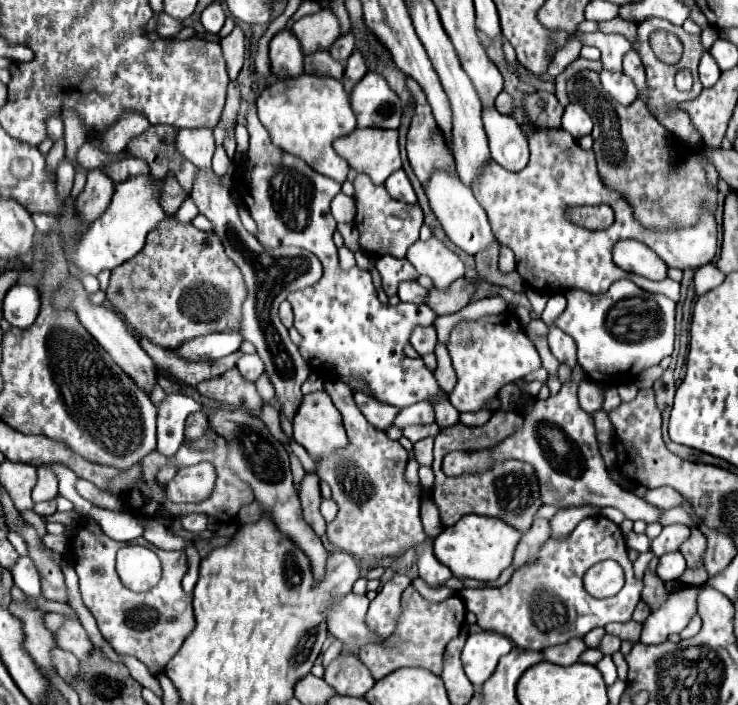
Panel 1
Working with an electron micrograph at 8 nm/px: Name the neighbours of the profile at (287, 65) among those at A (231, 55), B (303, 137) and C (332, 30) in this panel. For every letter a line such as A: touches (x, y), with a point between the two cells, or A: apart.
A: apart
B: touches (291, 77)
C: touches (297, 41)

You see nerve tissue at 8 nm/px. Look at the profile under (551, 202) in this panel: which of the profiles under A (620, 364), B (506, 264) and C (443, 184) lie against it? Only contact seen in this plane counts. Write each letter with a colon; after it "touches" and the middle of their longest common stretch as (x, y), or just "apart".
A: touches (627, 279)
B: touches (512, 252)
C: touches (485, 212)

